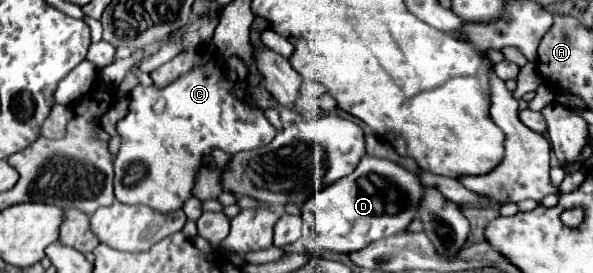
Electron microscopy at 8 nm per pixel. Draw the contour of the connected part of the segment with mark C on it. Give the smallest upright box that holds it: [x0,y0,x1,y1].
[115,48,277,212]

